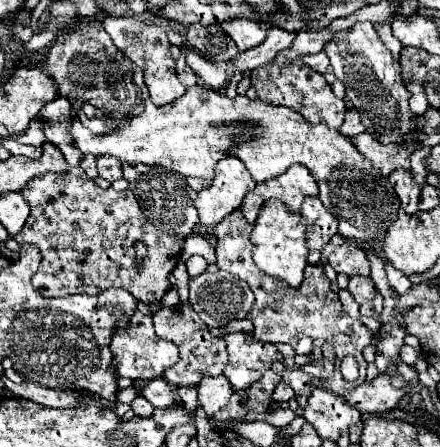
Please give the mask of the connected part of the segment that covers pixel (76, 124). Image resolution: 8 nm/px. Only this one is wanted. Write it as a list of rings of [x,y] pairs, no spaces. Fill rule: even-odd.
[[[195,84],[187,88],[187,94],[183,94],[181,100],[165,106],[147,102],[143,114],[127,116],[119,124],[113,122],[113,114],[117,114],[113,108],[103,110],[89,102],[81,102],[79,108],[71,108],[69,134],[73,136],[73,144],[83,154],[109,154],[131,166],[141,162],[199,178],[213,178],[213,164],[229,154],[237,156],[245,164],[255,182],[279,176],[291,166],[291,162],[301,162],[311,170],[311,176],[319,186],[323,206],[339,220],[339,234],[343,238],[359,244],[375,244],[375,240],[381,240],[387,228],[397,220],[401,204],[393,186],[389,186],[387,178],[373,168],[355,144],[339,130],[331,130],[325,122],[317,126],[309,124],[301,118],[301,114],[287,106],[275,106],[257,98],[249,100],[241,94],[229,100],[221,92]],[[79,112],[87,118],[109,122],[109,132],[93,134],[81,122]]]

